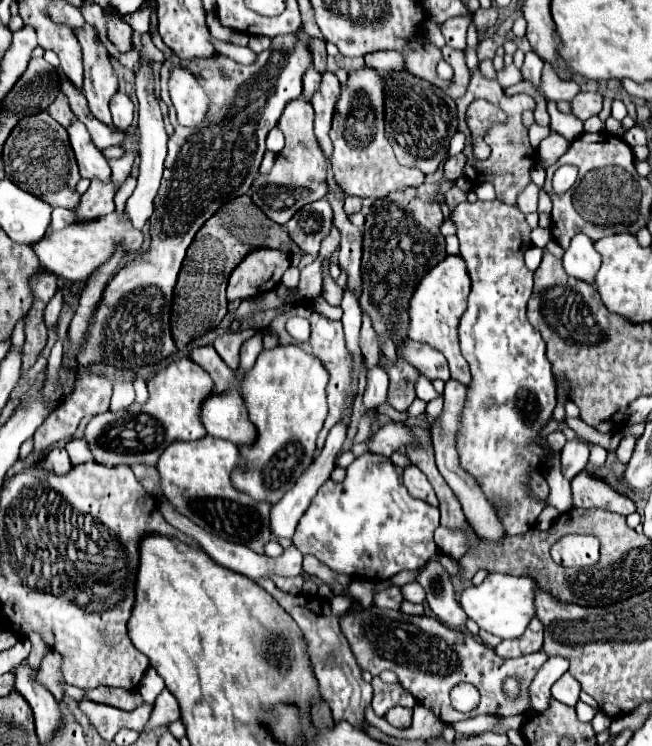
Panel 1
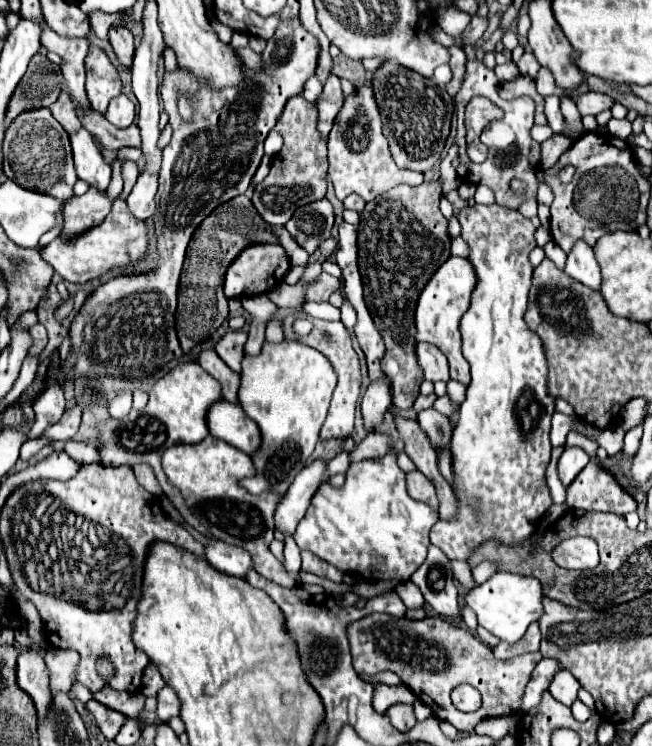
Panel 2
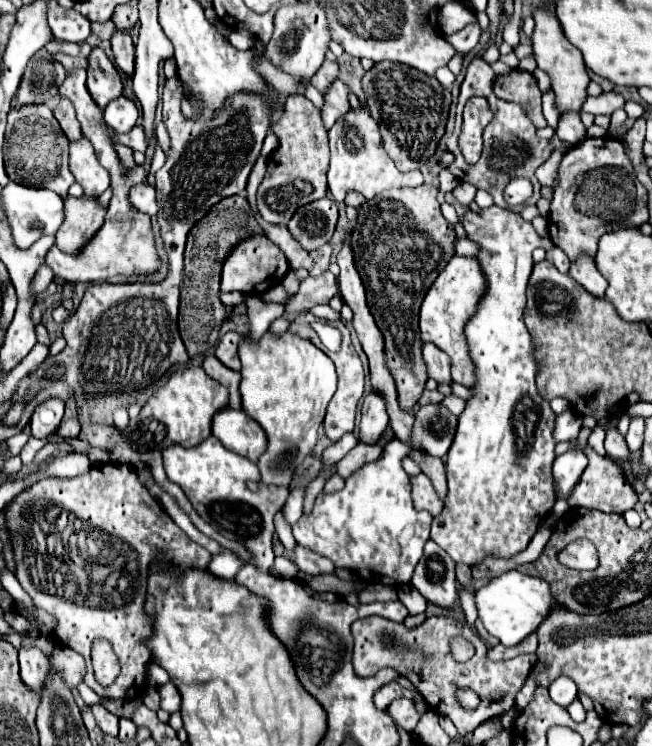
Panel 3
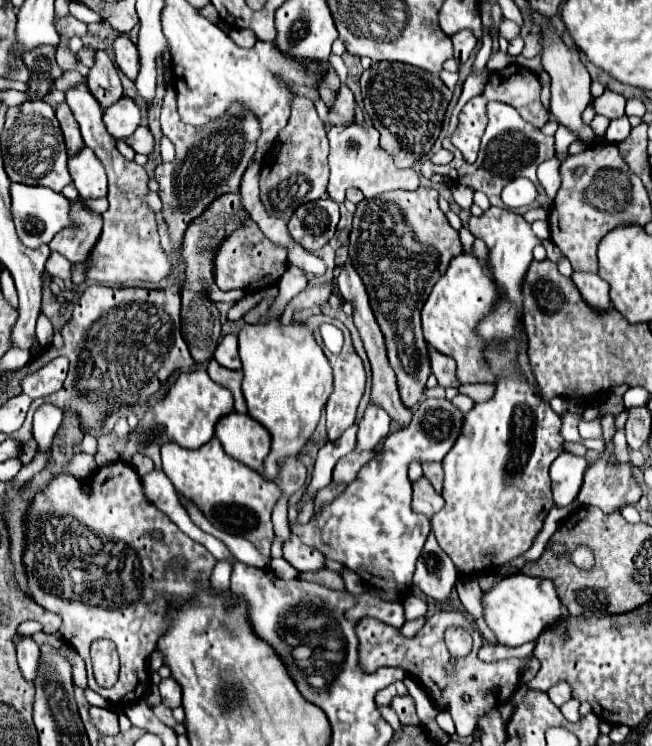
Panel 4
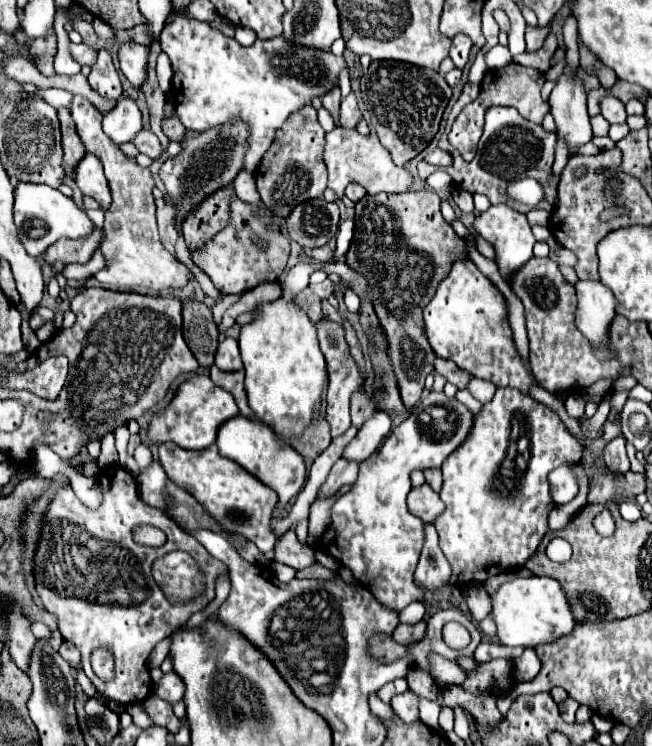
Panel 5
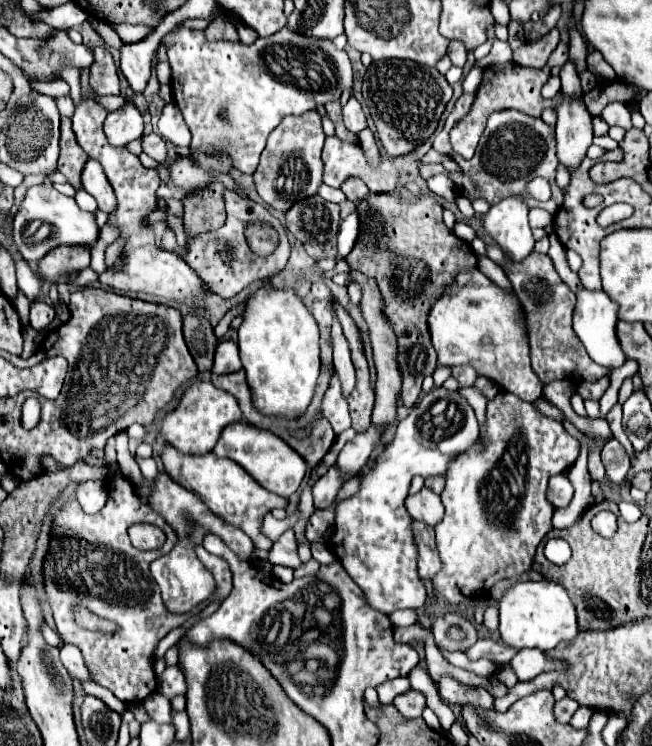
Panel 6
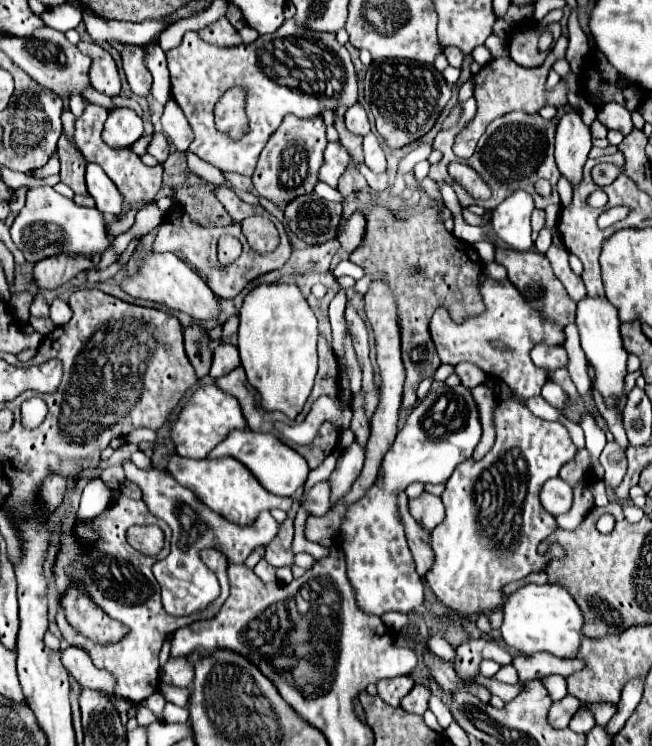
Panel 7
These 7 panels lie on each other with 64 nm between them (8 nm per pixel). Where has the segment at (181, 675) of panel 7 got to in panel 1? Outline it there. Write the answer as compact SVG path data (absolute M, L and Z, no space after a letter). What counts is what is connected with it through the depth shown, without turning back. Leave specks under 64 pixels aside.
M164 688L160 692L160 696L156 698L152 716L150 716L144 730L152 730L152 728L158 728L158 726L170 726L176 720L180 720L180 706L178 706L176 698L172 696L172 692Z

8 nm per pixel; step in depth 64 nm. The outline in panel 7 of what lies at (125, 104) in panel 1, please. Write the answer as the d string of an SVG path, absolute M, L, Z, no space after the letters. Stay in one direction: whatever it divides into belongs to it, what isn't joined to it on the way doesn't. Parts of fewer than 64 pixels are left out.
M116 108L108 114L102 138L110 148L130 148L142 132L142 118L134 110Z

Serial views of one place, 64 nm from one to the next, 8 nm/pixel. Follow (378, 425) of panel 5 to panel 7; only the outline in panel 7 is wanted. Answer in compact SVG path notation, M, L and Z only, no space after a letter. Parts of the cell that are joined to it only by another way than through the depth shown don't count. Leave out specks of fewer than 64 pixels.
M354 442L352 446L348 446L342 452L334 472L328 478L328 482L330 482L330 508L336 506L348 494L352 482L358 478L358 474L362 470L362 464L364 464L364 448L360 448L358 442Z

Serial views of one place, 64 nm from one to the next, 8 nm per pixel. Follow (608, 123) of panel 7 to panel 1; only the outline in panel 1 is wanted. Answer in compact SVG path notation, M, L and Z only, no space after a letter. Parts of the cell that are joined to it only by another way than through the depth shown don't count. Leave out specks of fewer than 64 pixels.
M580 92L572 100L572 114L580 120L596 116L602 110L602 100L604 96L600 92Z

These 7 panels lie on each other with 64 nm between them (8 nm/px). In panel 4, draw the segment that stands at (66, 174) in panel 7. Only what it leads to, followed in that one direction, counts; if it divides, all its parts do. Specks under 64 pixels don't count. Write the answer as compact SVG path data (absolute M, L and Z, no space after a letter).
M66 104L56 106L56 118L58 118L60 128L62 128L62 134L64 134L68 156L72 156L72 154L76 154L84 146L82 136L80 136L80 130L78 130L78 124L76 124L76 120L74 120L74 116L68 110Z

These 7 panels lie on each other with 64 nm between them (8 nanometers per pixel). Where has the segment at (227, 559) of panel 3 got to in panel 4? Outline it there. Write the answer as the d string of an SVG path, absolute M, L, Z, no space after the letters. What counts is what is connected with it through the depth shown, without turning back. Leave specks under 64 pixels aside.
M218 562L214 566L214 572L212 572L212 586L216 592L226 592L228 590L228 578L232 574L232 564L228 562Z

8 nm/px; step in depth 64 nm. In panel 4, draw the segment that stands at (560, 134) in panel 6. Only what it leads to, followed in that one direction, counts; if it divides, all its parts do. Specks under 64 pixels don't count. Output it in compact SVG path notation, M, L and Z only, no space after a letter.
M542 28L542 52L540 54L542 54L544 70L552 78L552 98L550 98L550 112L552 112L552 116L558 120L558 124L562 124L570 132L574 132L578 136L578 140L582 140L582 142L594 142L596 140L596 134L582 120L582 112L590 104L592 94L590 94L590 74L584 68L584 64L580 62L578 52L576 50L570 50L554 34L552 28Z

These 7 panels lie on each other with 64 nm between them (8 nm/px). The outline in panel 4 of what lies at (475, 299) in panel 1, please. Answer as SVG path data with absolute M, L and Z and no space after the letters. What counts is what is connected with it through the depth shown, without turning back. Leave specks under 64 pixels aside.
M490 206L482 216L470 218L470 232L476 238L482 238L490 250L490 272L496 282L500 300L490 316L486 316L478 324L478 334L490 344L486 348L486 360L490 368L500 376L500 380L494 384L496 392L488 402L476 404L464 420L464 428L460 438L456 440L454 448L446 454L442 460L444 466L444 490L442 498L446 500L446 506L434 514L432 530L436 534L436 540L440 548L450 556L460 576L474 576L474 574L488 574L486 570L494 570L506 562L512 562L514 558L522 556L536 540L536 536L542 530L544 518L554 506L552 490L550 490L550 464L564 454L566 440L560 434L562 418L550 408L548 402L542 402L542 398L534 396L530 390L530 384L524 378L524 372L518 364L518 336L522 336L522 328L518 326L520 314L522 314L522 280L524 274L532 262L532 250L534 246L542 245L547 250L547 258L558 263L563 256L559 248L551 240L538 240L530 228L530 224L524 220L524 216L510 212L506 208L494 208Z

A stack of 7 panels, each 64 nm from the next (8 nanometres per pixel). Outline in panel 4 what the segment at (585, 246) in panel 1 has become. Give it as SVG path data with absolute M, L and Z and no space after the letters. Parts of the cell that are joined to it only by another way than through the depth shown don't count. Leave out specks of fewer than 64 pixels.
M574 272L572 276L578 292L582 294L582 300L596 310L598 314L604 314L606 310L610 310L610 290L608 284L598 276L598 274L584 274L584 272Z

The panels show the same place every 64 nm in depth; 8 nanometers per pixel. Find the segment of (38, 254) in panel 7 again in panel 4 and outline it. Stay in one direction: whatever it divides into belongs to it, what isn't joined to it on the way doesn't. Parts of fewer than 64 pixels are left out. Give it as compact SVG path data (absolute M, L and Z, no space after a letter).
M12 184L10 196L12 196L12 216L14 216L18 238L28 248L38 248L42 244L48 244L60 230L76 226L70 216L70 200L64 198L60 192L54 192L44 186Z

